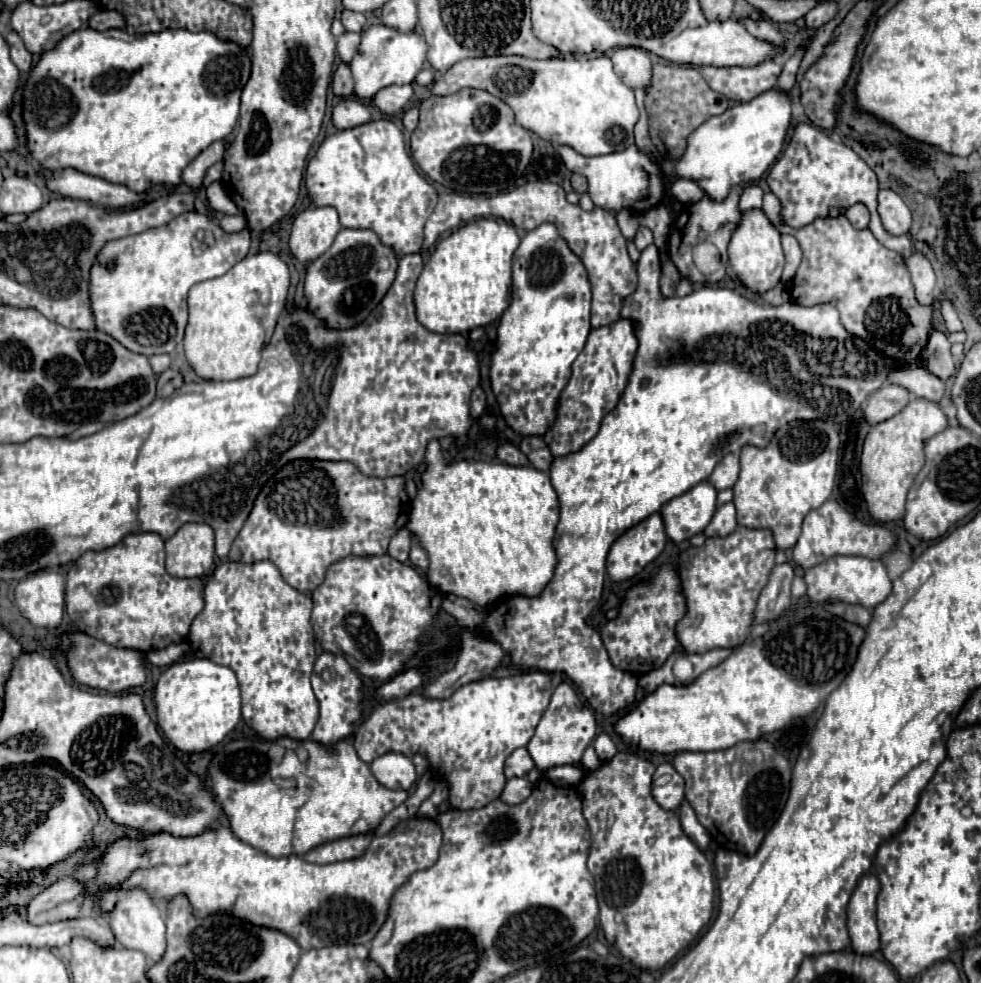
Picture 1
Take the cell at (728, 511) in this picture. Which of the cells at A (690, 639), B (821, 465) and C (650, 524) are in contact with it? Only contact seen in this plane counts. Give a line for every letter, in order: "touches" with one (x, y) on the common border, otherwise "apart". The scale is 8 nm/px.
A: touches (724, 536)
B: touches (735, 512)
C: apart

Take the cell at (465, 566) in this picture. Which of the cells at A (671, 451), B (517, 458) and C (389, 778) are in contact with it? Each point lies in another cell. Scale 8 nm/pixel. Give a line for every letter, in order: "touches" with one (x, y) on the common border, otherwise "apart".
A: touches (552, 544)
B: touches (511, 464)
C: apart

